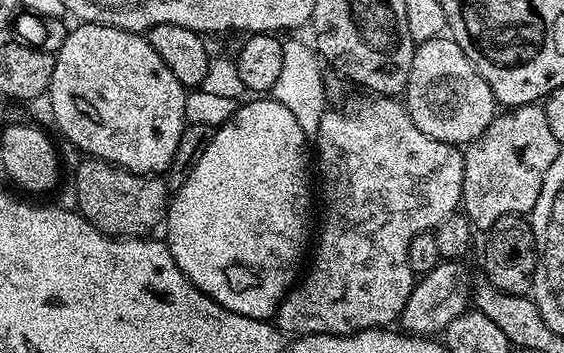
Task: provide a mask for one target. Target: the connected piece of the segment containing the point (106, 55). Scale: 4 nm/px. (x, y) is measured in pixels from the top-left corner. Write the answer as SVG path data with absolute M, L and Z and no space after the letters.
M81 23L76 26L78 29L70 28L66 37L63 39L62 46L57 49L53 58L53 74L51 83L47 90L49 97L49 109L53 112L53 117L57 120L57 125L61 128L61 133L73 145L79 148L93 159L109 161L112 165L119 165L122 169L128 169L131 173L144 173L146 175L161 175L168 170L171 159L179 147L179 139L183 131L187 128L185 119L185 98L187 96L186 86L175 79L171 67L159 59L155 47L140 33L128 33L126 29L116 29L110 25L91 25Z

